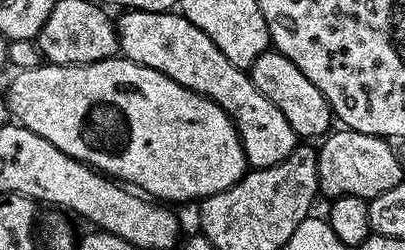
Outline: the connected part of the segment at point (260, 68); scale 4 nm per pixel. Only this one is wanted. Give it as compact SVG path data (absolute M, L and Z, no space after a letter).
M270 50L259 54L247 71L255 90L259 90L267 102L273 103L281 111L298 138L321 138L334 127L335 117L327 98L323 98L323 93L309 81L303 70L299 70L299 66L295 66L295 62L291 62L291 58Z

